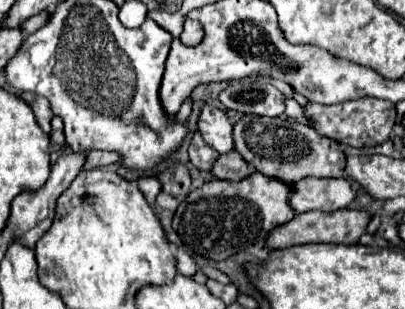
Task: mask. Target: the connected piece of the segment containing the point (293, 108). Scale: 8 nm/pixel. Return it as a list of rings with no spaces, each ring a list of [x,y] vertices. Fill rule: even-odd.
[[[286,98],[286,116],[294,116],[300,124],[308,124],[308,118],[304,116],[302,106],[292,98]]]

